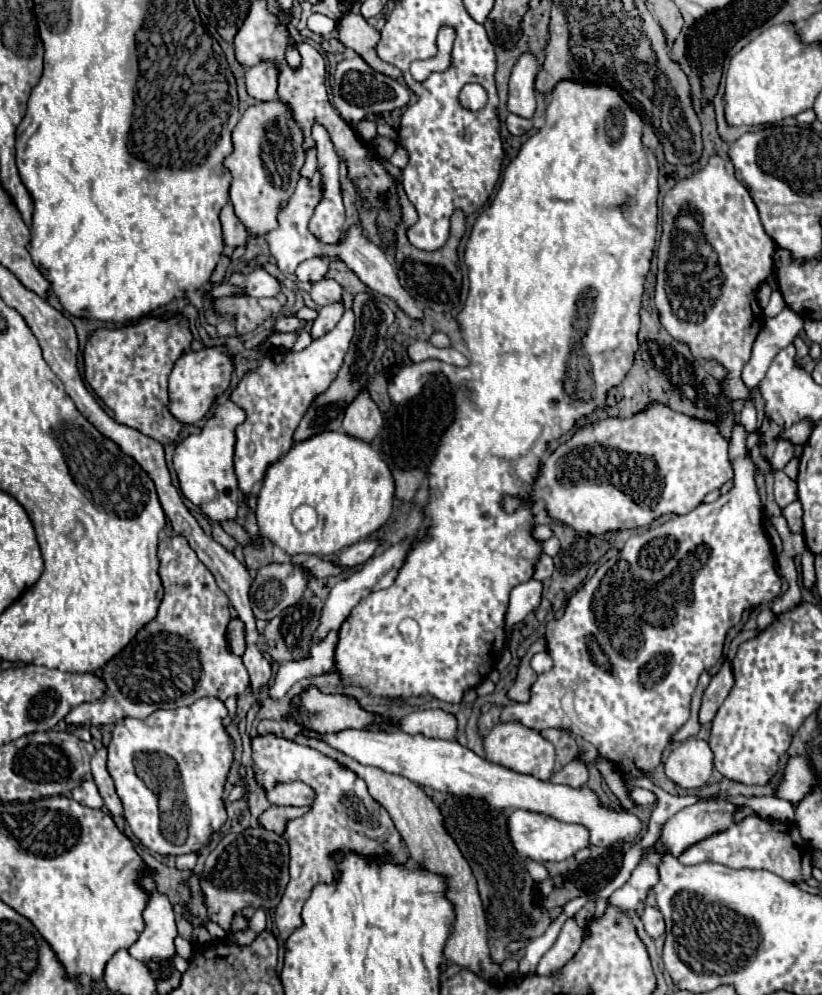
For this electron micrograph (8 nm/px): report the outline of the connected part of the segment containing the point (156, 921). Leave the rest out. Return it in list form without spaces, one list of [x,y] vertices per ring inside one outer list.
[[[142,875],[142,877],[138,879],[138,885],[140,885],[140,887],[146,891],[146,895],[148,895],[146,909],[144,909],[144,913],[142,913],[146,927],[144,927],[140,939],[138,939],[128,951],[130,951],[130,955],[132,955],[134,959],[142,961],[144,965],[148,965],[148,963],[158,963],[158,965],[160,965],[158,969],[152,969],[152,971],[150,971],[150,975],[152,975],[154,979],[168,979],[168,977],[172,975],[172,971],[174,971],[174,967],[170,965],[170,959],[176,955],[174,939],[178,937],[172,903],[170,903],[170,899],[168,899],[166,893],[160,893],[160,891],[158,891],[158,885],[156,885],[154,877]]]

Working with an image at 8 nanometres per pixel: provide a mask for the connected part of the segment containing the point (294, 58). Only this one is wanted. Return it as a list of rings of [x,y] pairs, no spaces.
[[[288,43],[286,45],[286,63],[288,67],[294,67],[294,71],[300,67],[302,63],[302,57],[300,57],[300,51],[294,47],[294,43]]]

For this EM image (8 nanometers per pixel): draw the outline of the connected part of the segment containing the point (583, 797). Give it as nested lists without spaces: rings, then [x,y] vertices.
[[[308,727],[302,729],[306,737],[314,737],[330,745],[332,749],[356,759],[362,765],[378,767],[388,773],[402,775],[414,783],[446,791],[454,795],[482,797],[496,809],[528,809],[538,811],[566,823],[582,823],[590,831],[590,843],[596,847],[608,847],[614,841],[632,839],[640,831],[636,815],[626,811],[610,811],[600,805],[598,797],[590,789],[572,789],[566,785],[554,785],[550,781],[538,781],[530,775],[520,775],[506,767],[480,759],[470,749],[456,741],[442,741],[424,735],[410,735],[404,731],[370,731],[370,729],[346,729],[338,733],[318,733]]]

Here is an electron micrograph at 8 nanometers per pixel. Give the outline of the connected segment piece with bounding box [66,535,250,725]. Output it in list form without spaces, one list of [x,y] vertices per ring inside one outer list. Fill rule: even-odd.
[[[182,535],[166,537],[158,545],[158,575],[164,585],[164,597],[154,617],[156,623],[148,623],[136,633],[136,637],[102,669],[102,679],[108,679],[108,691],[94,703],[82,703],[66,717],[68,725],[108,725],[124,717],[144,719],[156,709],[176,709],[192,705],[202,697],[218,697],[226,701],[230,695],[242,695],[248,689],[250,677],[242,659],[232,655],[226,641],[226,627],[230,623],[230,605],[222,589],[216,585],[210,569],[196,557],[188,541]]]

